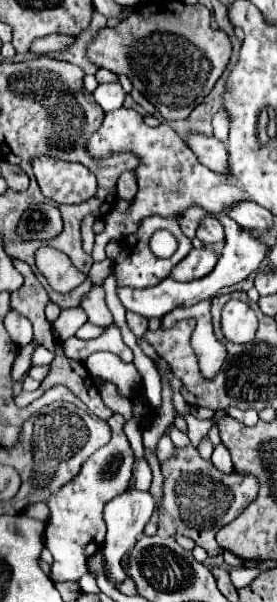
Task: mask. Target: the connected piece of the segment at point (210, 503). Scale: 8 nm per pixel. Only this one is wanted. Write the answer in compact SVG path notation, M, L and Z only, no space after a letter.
M194 445L176 447L176 455L162 461L162 475L164 485L162 501L156 511L156 525L164 529L170 537L192 537L194 543L206 549L210 557L222 555L224 549L216 543L214 535L218 529L236 519L242 509L256 499L258 481L240 473L220 473L220 469L212 465L212 461L206 461L198 455Z

